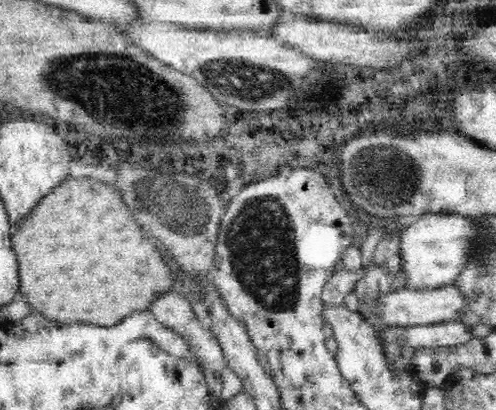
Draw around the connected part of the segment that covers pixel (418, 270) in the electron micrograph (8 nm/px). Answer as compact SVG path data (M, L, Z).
M428 214L419 220L403 226L399 234L397 250L401 260L400 272L405 274L409 291L425 291L452 285L465 263L472 258L473 245L479 238L477 224L468 217Z

